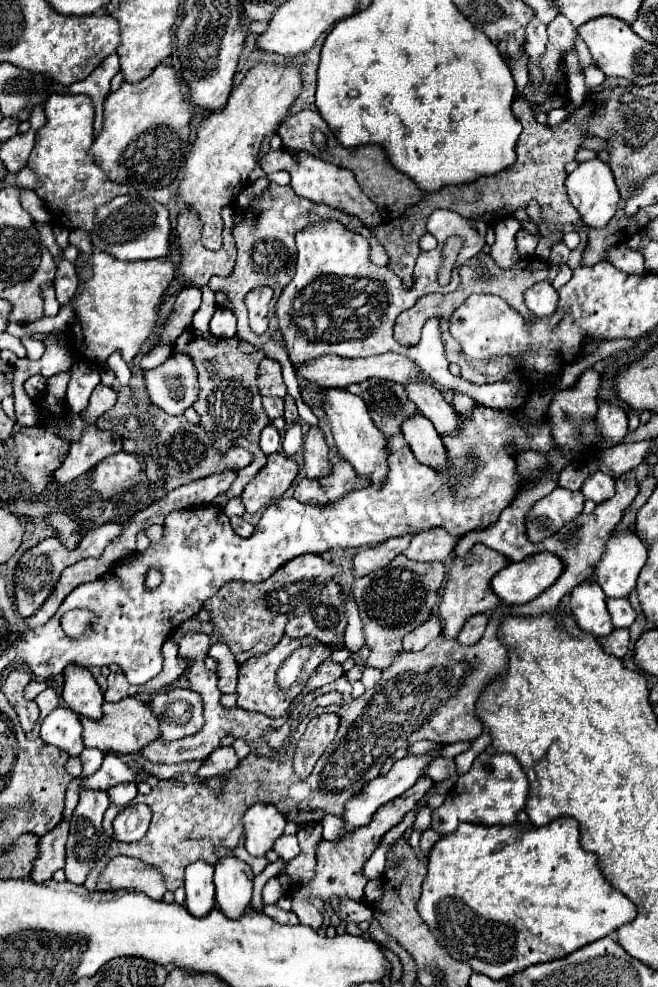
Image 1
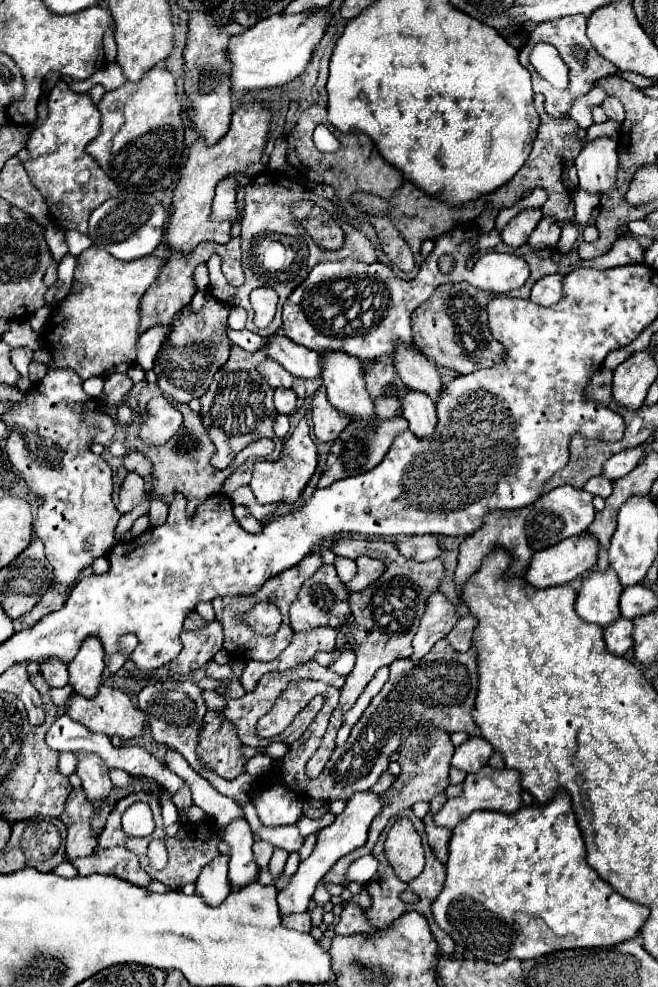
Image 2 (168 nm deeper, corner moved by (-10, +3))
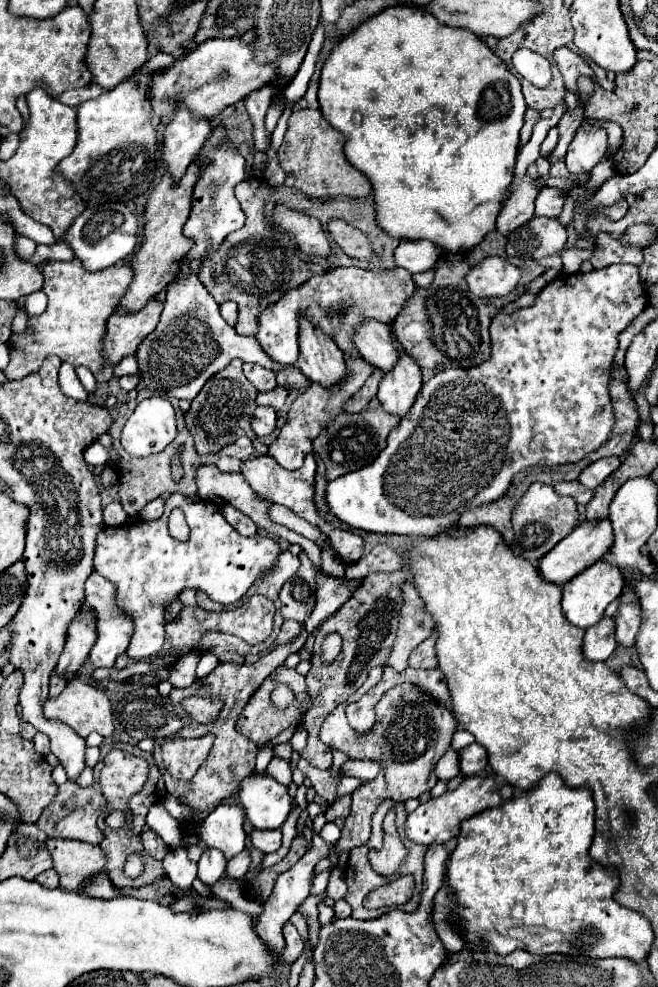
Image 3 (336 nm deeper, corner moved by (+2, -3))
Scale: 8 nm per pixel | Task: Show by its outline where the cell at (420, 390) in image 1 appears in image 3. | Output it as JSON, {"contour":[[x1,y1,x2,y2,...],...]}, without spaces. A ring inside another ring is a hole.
{"contour":[[363,321,363,325,359,325,359,333,355,333,355,349,365,361,381,371,389,371,399,359,389,325,383,325,381,321]]}

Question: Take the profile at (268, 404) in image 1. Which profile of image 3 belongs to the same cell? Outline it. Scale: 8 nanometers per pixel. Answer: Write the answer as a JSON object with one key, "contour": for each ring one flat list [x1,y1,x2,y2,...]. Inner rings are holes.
{"contour":[[275,387,273,391,259,393,259,395,257,395,257,405,271,405,271,407,275,407,275,409,281,409,283,403,285,403,285,397,287,397,287,389]]}

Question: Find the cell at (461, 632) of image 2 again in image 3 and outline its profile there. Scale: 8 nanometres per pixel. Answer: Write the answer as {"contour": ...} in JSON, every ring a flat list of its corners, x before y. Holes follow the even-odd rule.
{"contour":[[433,633,429,639,425,639,425,641,409,655,409,667,423,667,423,669,433,669,433,667,437,667,435,641,437,641,437,635,435,635,435,633]]}

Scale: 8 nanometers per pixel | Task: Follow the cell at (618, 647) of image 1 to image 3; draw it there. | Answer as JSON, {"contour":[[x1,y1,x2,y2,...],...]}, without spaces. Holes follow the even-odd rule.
{"contour":[[603,617,599,623,591,625,581,643,581,651,587,661,605,661,615,647,615,621,611,617]]}

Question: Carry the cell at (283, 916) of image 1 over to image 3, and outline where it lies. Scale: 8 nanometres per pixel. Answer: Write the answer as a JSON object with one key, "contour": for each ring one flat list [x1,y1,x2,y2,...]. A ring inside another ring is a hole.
{"contour":[[285,923,283,935,285,935,285,941,287,941,287,947,285,947,285,951,283,951,283,959,285,959,287,963,295,963,297,957,301,955,301,951,303,951,305,943,303,943,303,939,301,939,301,935,299,935,299,931,295,929,293,923]]}

